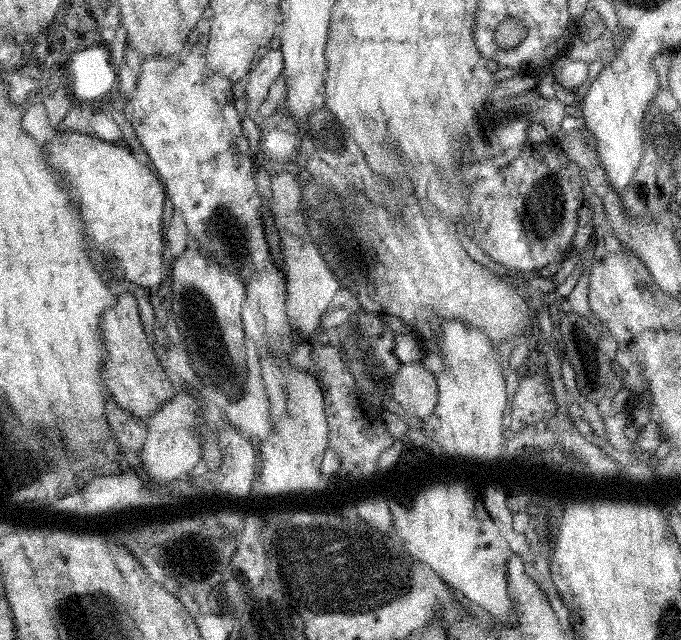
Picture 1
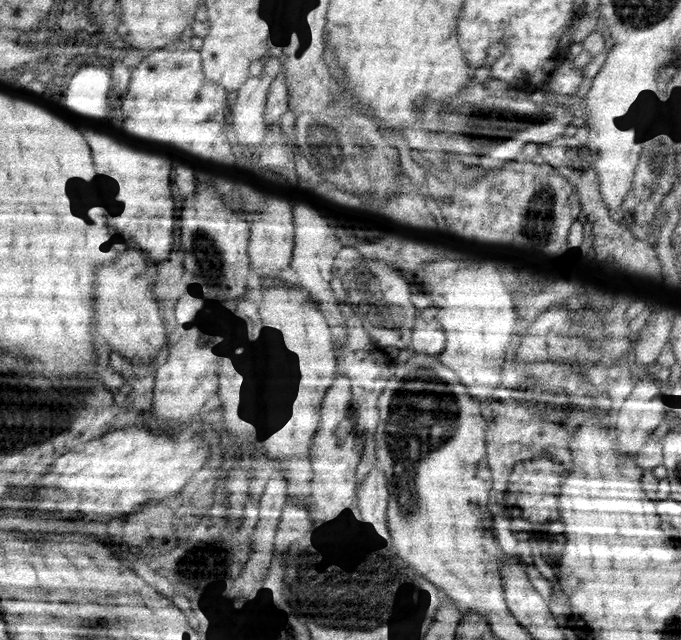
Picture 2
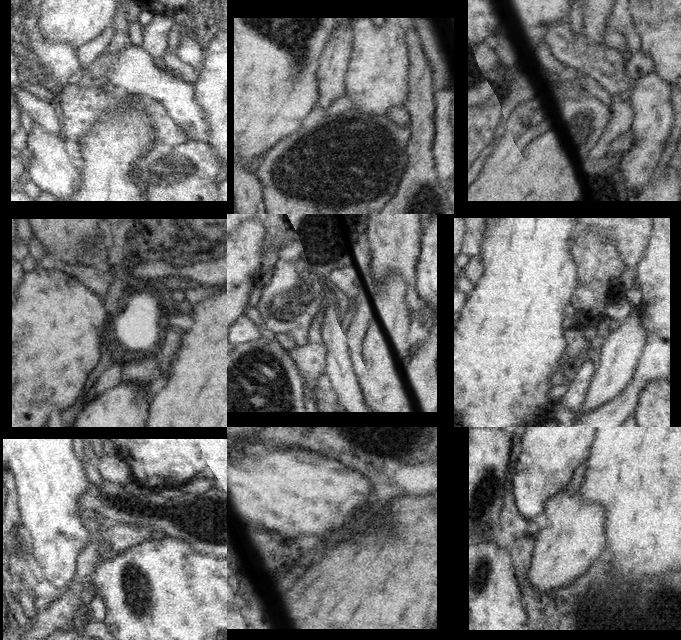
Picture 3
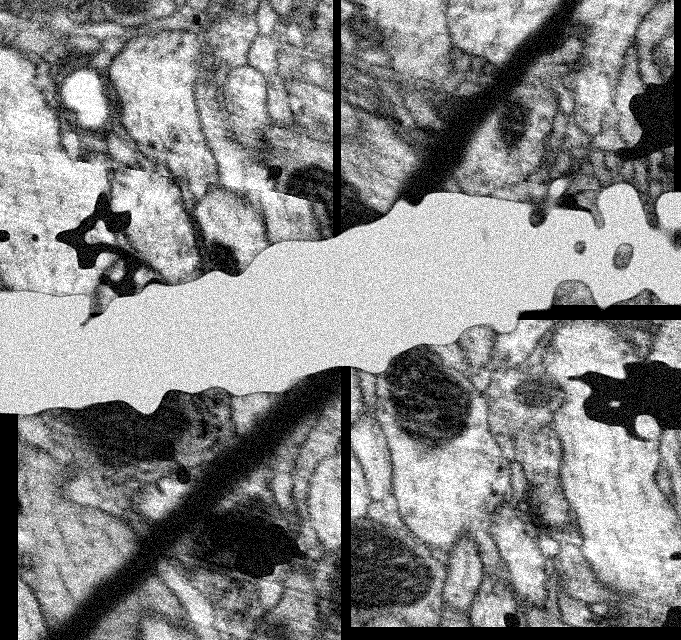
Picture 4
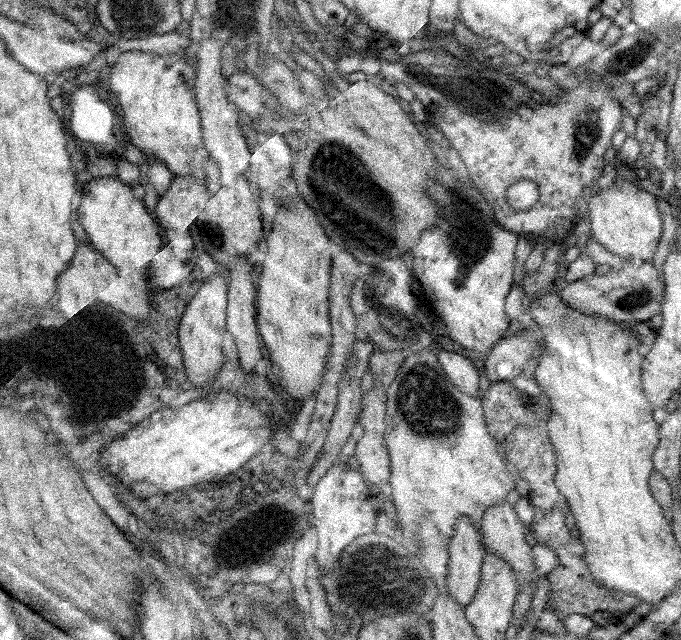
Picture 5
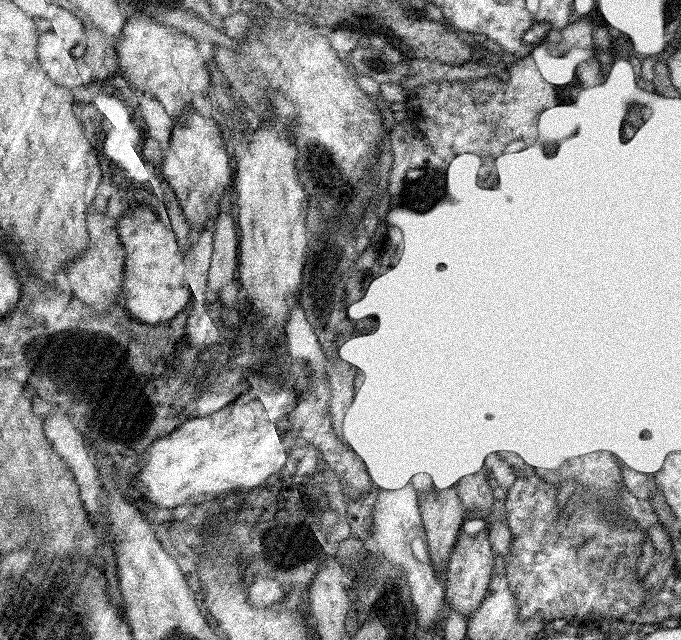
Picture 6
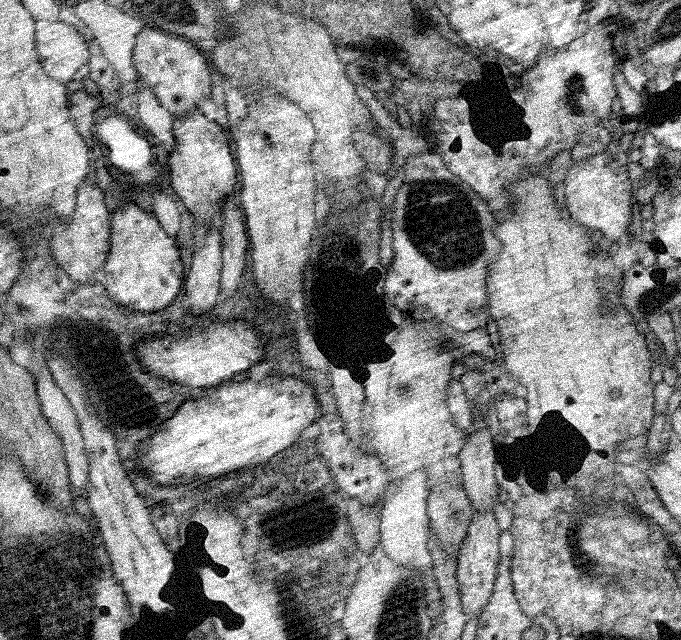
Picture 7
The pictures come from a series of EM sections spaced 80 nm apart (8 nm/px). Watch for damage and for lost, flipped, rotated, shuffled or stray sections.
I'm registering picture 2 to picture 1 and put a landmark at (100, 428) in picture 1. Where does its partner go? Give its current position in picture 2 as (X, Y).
(102, 394)

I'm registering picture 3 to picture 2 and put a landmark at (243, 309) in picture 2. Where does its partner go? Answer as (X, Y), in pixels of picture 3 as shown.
(421, 339)

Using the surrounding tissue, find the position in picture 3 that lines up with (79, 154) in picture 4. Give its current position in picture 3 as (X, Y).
(140, 393)

